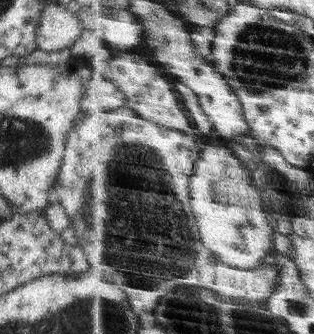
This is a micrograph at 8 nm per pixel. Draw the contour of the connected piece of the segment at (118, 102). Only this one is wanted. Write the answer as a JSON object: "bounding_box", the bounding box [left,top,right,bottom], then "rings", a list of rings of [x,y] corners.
{"bounding_box":[82,76,128,115],"rings":[[[91,76],[91,79],[85,83],[85,91],[82,96],[82,111],[85,115],[89,114],[106,114],[110,110],[128,106],[127,93],[113,81],[103,76]]]}

